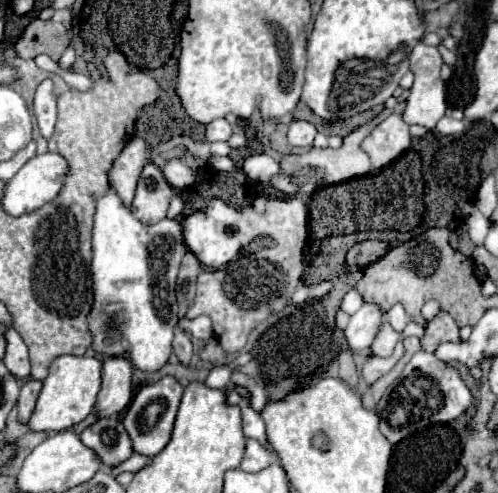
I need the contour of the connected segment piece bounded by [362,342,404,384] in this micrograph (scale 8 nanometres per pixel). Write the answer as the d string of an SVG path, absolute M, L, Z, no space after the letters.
M400 342L400 344L396 346L396 350L394 350L392 356L388 356L388 358L376 358L376 356L370 358L370 360L364 364L364 370L362 370L364 380L366 380L368 384L374 384L378 378L382 378L384 374L388 374L402 356L404 356L404 344Z

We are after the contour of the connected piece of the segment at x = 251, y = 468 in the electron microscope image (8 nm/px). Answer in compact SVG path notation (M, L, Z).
M254 438L246 440L246 452L244 452L244 458L242 458L242 464L240 464L240 468L244 472L260 472L274 462L278 462L278 458L276 458L274 452L270 452L268 446L254 442Z

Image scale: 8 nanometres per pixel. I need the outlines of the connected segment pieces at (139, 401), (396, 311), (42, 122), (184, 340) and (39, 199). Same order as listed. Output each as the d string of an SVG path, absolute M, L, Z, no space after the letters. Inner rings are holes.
M164 376L156 384L148 384L148 386L140 388L140 392L134 396L134 400L122 420L136 454L154 458L166 448L166 444L170 442L170 434L174 428L174 418L176 418L182 394L184 394L184 388L172 376Z
M394 304L394 306L388 310L386 318L388 318L390 326L392 326L396 332L402 332L404 326L406 326L406 322L408 322L408 314L406 314L404 306L398 306L398 304Z
M50 78L42 80L42 84L36 90L34 114L42 136L50 138L56 122L56 94L54 94L54 82Z
M176 328L176 336L174 336L174 344L172 346L174 346L174 354L178 356L178 360L184 366L188 366L190 358L192 358L192 342L180 328Z
M44 152L44 154L36 154L34 158L30 158L20 170L18 174L8 182L8 188L2 196L2 208L10 214L10 216L20 216L32 210L38 210L40 206L52 202L54 198L58 198L64 180L66 180L66 158L62 158L62 154L58 152Z

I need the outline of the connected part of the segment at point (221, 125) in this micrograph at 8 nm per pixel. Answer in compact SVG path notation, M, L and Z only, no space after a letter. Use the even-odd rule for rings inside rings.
M224 118L214 120L214 122L210 122L210 124L206 126L206 138L208 138L208 142L228 140L232 134L234 134L234 130L232 130L232 126L230 126Z

